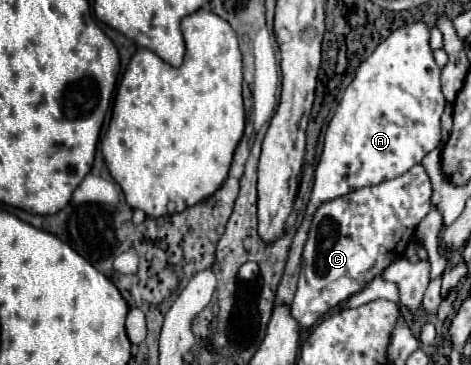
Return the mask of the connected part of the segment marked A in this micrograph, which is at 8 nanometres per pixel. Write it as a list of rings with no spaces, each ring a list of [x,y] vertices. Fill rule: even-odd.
[[[422,20],[394,30],[356,70],[324,134],[324,148],[314,172],[314,186],[306,216],[292,240],[276,302],[292,304],[300,274],[302,248],[314,212],[326,202],[364,186],[374,186],[408,172],[440,144],[440,116],[444,112],[440,68],[430,48],[430,26]]]

